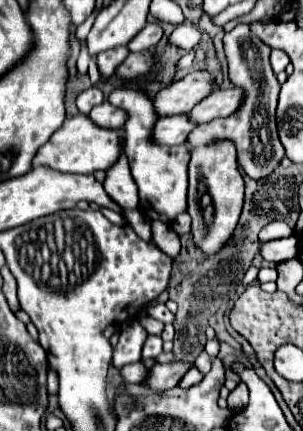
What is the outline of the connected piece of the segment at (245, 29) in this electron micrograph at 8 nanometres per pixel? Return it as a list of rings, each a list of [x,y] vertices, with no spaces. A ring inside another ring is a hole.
[[[236,25],[230,33],[226,33],[224,51],[228,57],[230,81],[246,89],[246,105],[242,105],[242,109],[238,109],[234,117],[214,119],[210,123],[200,125],[200,129],[194,129],[194,133],[190,133],[188,143],[192,147],[200,147],[220,141],[232,141],[238,153],[238,165],[244,169],[244,173],[250,179],[260,181],[268,177],[286,155],[276,131],[276,103],[278,103],[280,83],[268,61],[270,47],[262,45],[262,41],[258,41],[258,37],[250,33],[248,25]]]

